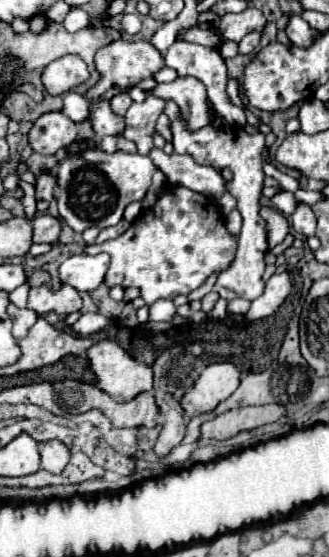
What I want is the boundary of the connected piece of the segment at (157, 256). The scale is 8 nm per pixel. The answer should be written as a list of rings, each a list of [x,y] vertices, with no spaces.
[[[171,186],[163,190],[157,196],[157,202],[151,208],[147,208],[143,216],[135,220],[127,232],[123,232],[123,236],[117,236],[115,240],[107,240],[103,244],[85,246],[85,254],[107,252],[111,256],[111,264],[105,276],[107,286],[121,286],[121,288],[135,286],[141,290],[141,298],[147,302],[147,306],[159,298],[173,300],[179,294],[189,294],[191,290],[199,288],[213,272],[217,274],[225,272],[235,258],[235,250],[237,250],[237,238],[227,232],[225,218],[219,212],[219,206],[213,204],[211,198],[183,186]]]

